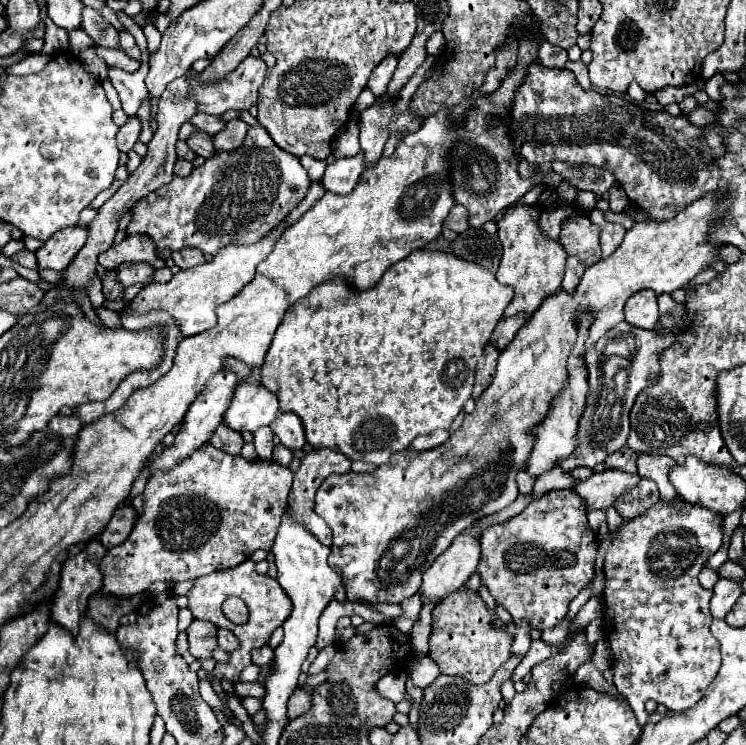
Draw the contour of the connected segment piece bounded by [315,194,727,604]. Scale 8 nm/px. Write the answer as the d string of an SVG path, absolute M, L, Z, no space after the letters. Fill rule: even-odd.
M713 194L703 196L701 200L689 204L683 212L679 212L673 220L667 222L635 222L631 230L627 230L623 242L619 248L605 260L593 264L585 270L581 284L573 294L567 294L565 290L557 292L557 296L549 296L535 314L519 328L515 334L515 340L509 344L507 350L499 354L497 372L489 388L483 390L483 394L477 398L477 406L473 414L465 416L459 430L455 430L449 440L433 450L425 452L395 452L391 460L383 466L379 466L371 474L331 474L321 488L317 490L315 498L315 512L329 524L333 530L333 544L331 544L331 556L329 562L335 566L347 586L347 598L351 602L391 602L399 604L403 598L413 596L419 590L423 572L433 564L433 560L449 548L453 538L461 532L465 532L475 520L495 514L503 508L507 508L517 498L517 484L515 476L521 468L525 468L527 458L533 450L533 430L543 422L547 412L551 410L551 404L555 402L555 396L567 386L567 358L575 346L577 330L579 330L579 316L591 314L593 322L589 328L589 338L585 342L585 350L595 346L595 342L613 326L625 320L623 306L627 298L639 290L645 290L651 286L657 294L671 294L677 288L683 288L689 284L697 272L705 270L711 262L715 262L717 246L707 242L709 224L717 218L721 218L727 210L727 204L723 200L717 200ZM417 528L423 534L413 534L411 550L399 558L393 560L389 568L381 568L381 558L389 552L391 542L399 536L403 536L407 530Z

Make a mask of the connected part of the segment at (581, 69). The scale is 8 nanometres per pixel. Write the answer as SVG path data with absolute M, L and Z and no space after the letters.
M569 62L567 70L571 70L571 72L575 74L575 78L577 78L579 86L581 86L583 90L593 88L593 86L591 86L591 82L589 82L589 76L587 76L587 66L585 66L583 62Z

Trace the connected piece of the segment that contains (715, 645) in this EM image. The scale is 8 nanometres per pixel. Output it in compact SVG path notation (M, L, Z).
M677 496L673 502L665 502L665 500L659 500L657 504L653 504L647 512L643 512L643 516L635 516L631 520L623 520L621 526L617 530L611 532L611 546L605 554L605 566L603 566L603 572L605 572L605 578L607 578L607 584L605 584L605 592L603 592L603 606L605 606L605 626L607 626L607 642L613 650L613 674L615 674L615 680L613 684L619 688L619 692L623 696L627 696L629 700L629 706L633 708L637 720L639 720L639 726L643 728L647 721L644 721L644 717L641 715L644 713L644 704L647 700L655 700L657 704L663 704L667 710L673 710L673 712L681 712L681 710L687 710L691 708L693 704L697 704L699 698L703 698L707 686L715 680L717 672L719 672L719 666L721 666L721 654L719 654L719 642L713 638L709 626L711 626L711 614L709 614L709 600L713 596L713 590L705 590L697 576L701 572L701 568L705 566L705 562L721 548L723 544L723 520L713 514L711 510L707 508L701 508L701 506L695 506L691 502L685 502L681 496Z

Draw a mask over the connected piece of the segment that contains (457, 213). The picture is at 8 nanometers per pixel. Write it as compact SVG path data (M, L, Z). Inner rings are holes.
M455 204L449 212L449 216L445 218L445 226L455 230L455 232L465 232L469 228L469 220L467 220L467 210L461 204Z

